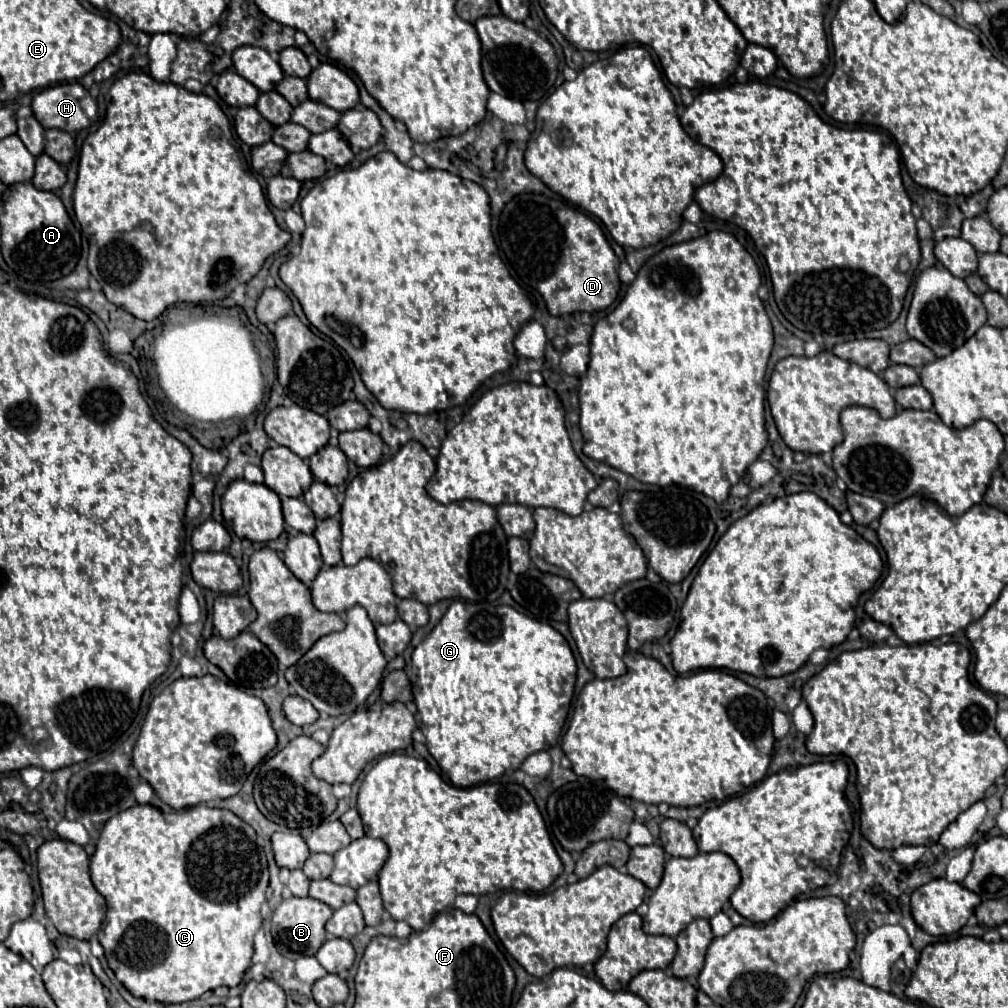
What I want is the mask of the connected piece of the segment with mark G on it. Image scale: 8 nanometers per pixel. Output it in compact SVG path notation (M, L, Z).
M461 601L451 603L447 613L443 615L443 619L435 625L435 629L427 635L427 639L421 641L421 645L415 647L415 651L413 651L413 667L415 667L413 695L415 695L415 704L419 709L421 721L423 721L421 723L421 731L427 737L427 749L435 757L435 761L439 763L443 773L447 773L451 783L457 785L457 787L473 787L473 785L491 781L495 777L501 777L509 769L519 769L521 763L529 755L553 747L557 743L557 739L561 735L561 729L563 729L563 723L567 719L567 711L569 711L569 705L573 700L575 673L577 673L575 657L573 657L573 651L571 651L569 643L551 625L535 621L535 619L515 611L509 605L489 605L489 603L477 603L475 605L475 603L461 603Z

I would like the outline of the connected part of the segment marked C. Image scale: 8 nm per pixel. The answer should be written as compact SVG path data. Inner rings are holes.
M135 805L117 815L113 815L99 837L97 851L91 857L91 881L95 889L107 901L107 917L99 931L99 943L105 949L105 957L117 979L135 995L145 997L159 1003L185 1003L191 999L201 997L207 991L213 991L221 985L235 987L241 983L247 967L251 965L253 957L253 937L259 931L261 919L261 905L265 903L265 889L269 885L269 869L263 849L255 843L255 831L249 823L239 819L235 813L221 808L209 808L206 805L196 805L173 813L163 813L153 805Z

